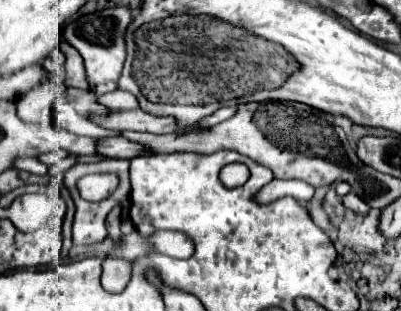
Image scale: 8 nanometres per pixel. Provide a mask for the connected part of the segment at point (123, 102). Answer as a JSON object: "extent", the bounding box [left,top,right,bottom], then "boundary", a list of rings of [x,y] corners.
{"extent":[98,89,140,111],"boundary":[[[122,89],[112,91],[112,93],[106,93],[106,95],[100,95],[98,101],[100,101],[102,105],[106,105],[108,109],[112,109],[112,111],[114,111],[114,109],[118,109],[118,111],[122,111],[122,109],[140,109],[138,99],[136,99],[132,93],[122,91]]]}

